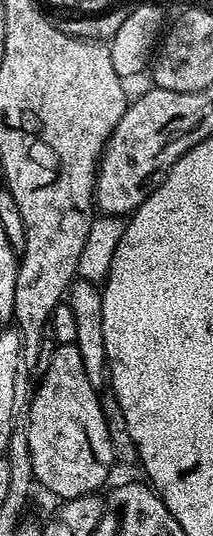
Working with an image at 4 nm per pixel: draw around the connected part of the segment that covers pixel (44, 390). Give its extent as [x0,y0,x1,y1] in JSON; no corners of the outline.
[28,344,116,501]

